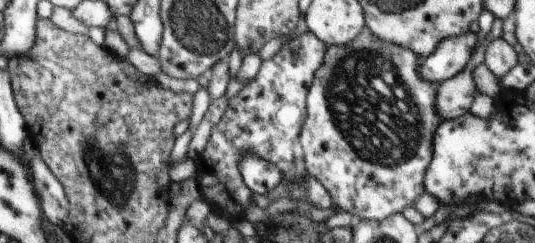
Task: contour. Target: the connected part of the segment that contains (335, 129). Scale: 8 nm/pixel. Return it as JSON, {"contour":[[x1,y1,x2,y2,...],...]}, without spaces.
{"contour":[[368,26,360,31,360,34,342,46,331,46,325,52,324,60,320,68,316,71,313,83,310,85,308,96,306,99,306,120,304,126,300,130,298,136,298,145,303,149,305,167,308,174,314,176,322,186,328,189,328,194,332,198,332,207,336,212,348,212,350,216,355,216,356,220,381,220,392,214,401,213,404,208,414,208,414,201,418,196,422,195,424,190,424,174,434,154,433,142,434,133,440,124,442,124,442,116,436,110,436,93,440,83,428,82,420,76,420,56,416,56,409,48,404,48,392,42,384,42,378,36,374,36]]}

